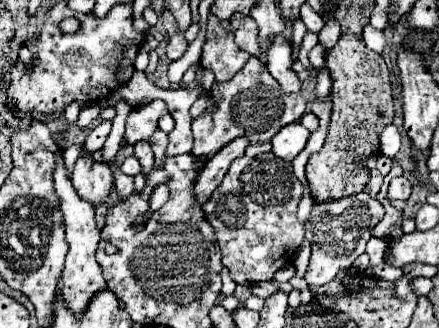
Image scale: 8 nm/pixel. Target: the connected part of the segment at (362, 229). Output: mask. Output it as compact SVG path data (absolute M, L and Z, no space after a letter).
M366 191L356 193L356 197L340 199L334 203L314 205L310 223L306 225L306 239L312 243L312 257L306 271L306 283L310 287L324 285L332 281L340 271L350 269L352 261L364 253L368 239L372 237L372 229L384 217L384 207L378 199L370 197Z

